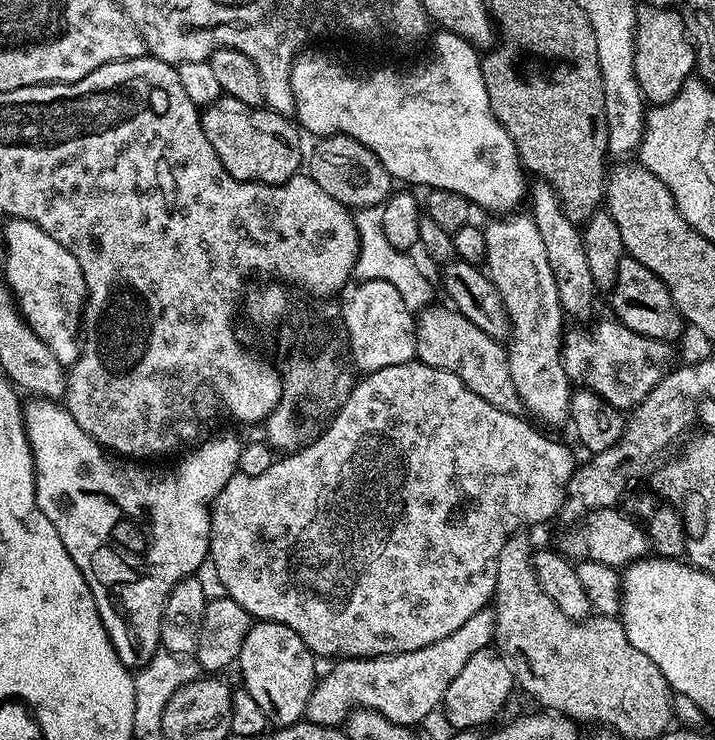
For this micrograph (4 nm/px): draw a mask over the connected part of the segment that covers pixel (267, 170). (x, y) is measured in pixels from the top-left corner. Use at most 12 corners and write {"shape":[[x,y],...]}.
{"shape":[[221,95],[201,111],[234,178],[284,184],[301,171],[297,125]]}

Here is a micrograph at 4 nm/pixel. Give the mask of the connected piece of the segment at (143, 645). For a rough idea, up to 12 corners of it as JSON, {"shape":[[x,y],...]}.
{"shape":[[55,399],[23,405],[36,501],[118,658],[209,559],[242,440],[169,468],[105,451]]}

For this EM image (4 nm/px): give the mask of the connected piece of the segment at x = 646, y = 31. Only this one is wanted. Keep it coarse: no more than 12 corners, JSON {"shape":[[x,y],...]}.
{"shape":[[637,11],[634,68],[653,105],[696,68],[679,11]]}

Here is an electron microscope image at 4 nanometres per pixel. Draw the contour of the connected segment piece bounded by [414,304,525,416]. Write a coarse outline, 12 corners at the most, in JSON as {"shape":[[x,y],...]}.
{"shape":[[451,306],[415,313],[415,359],[525,411],[507,351]]}

